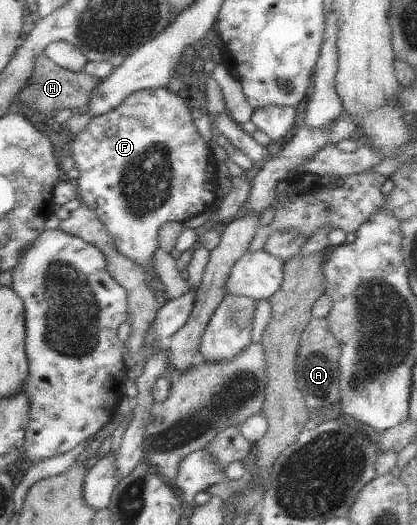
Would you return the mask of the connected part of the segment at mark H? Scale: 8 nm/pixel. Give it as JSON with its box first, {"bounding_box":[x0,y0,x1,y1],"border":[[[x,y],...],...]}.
{"bounding_box":[17,52,100,116],"border":[[[44,52],[33,62],[33,70],[31,78],[25,82],[23,90],[19,91],[17,97],[17,109],[24,112],[27,116],[30,114],[46,114],[59,112],[61,110],[70,109],[81,114],[89,112],[89,96],[93,94],[93,90],[100,83],[99,78],[95,78],[87,72],[73,72],[65,68],[61,68],[49,60]]]}

